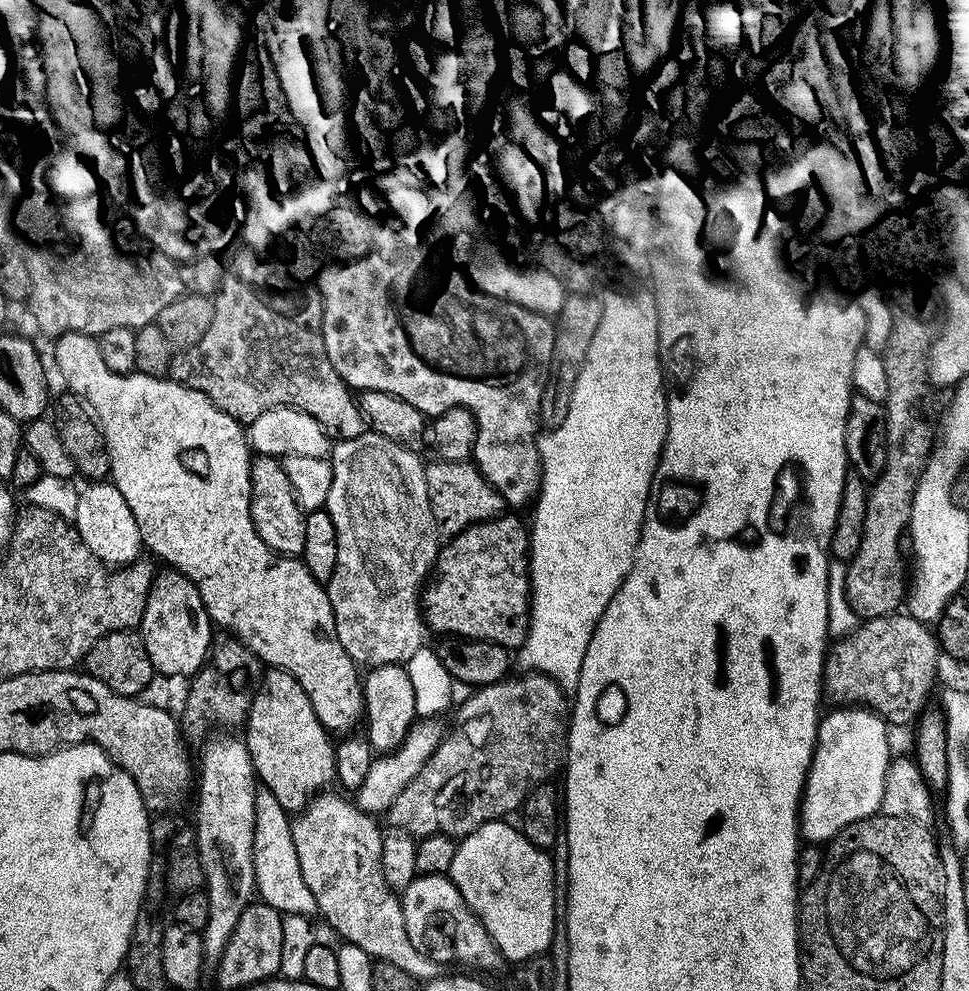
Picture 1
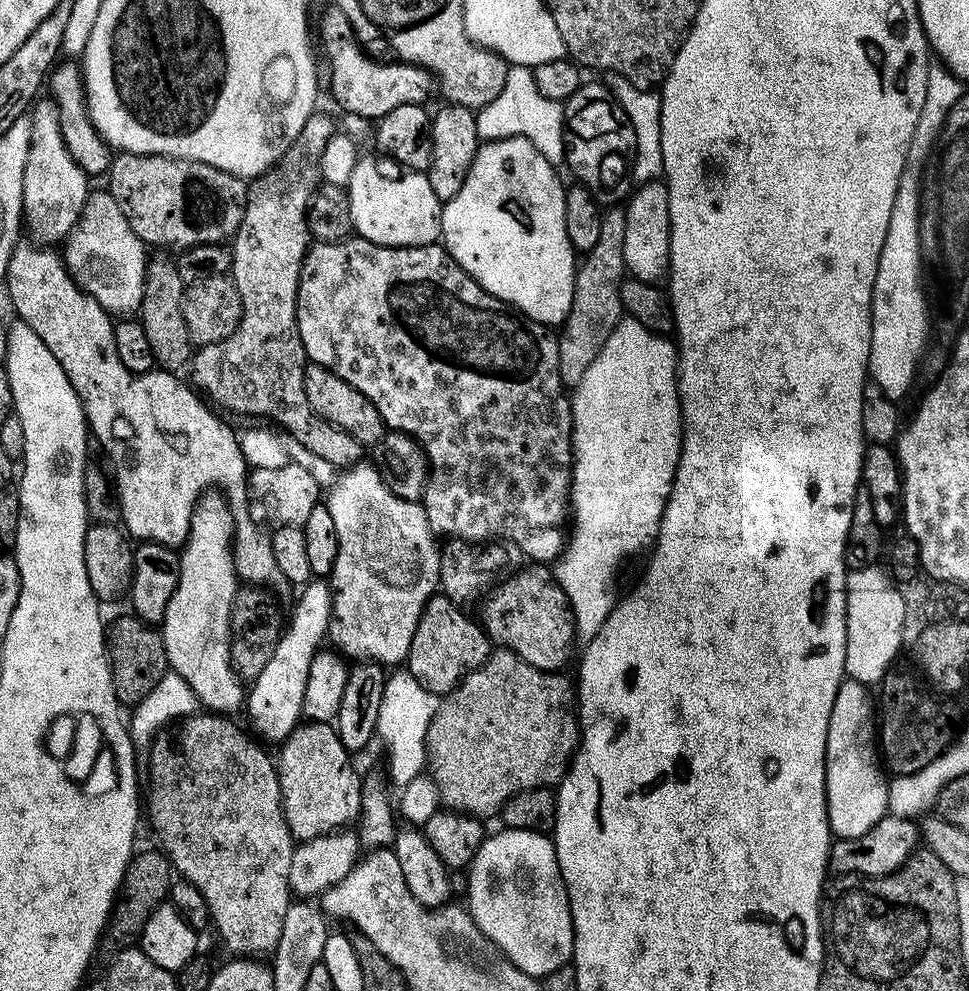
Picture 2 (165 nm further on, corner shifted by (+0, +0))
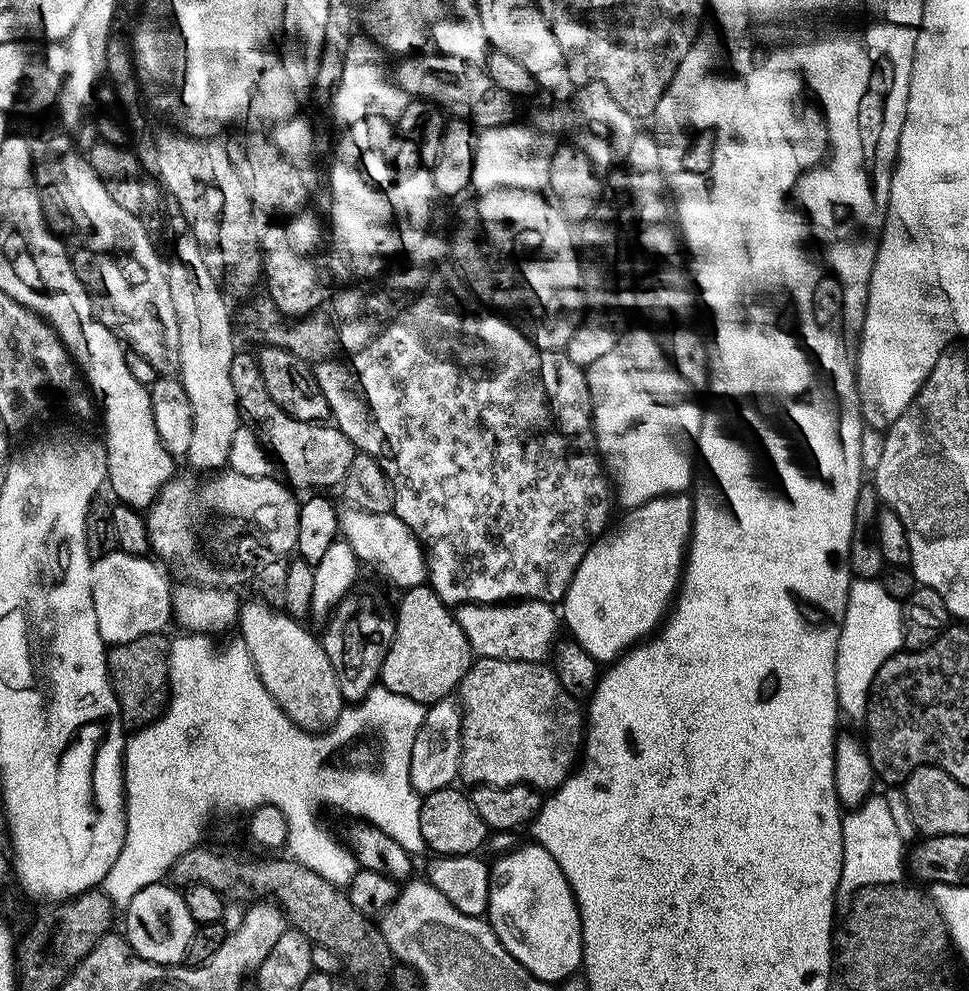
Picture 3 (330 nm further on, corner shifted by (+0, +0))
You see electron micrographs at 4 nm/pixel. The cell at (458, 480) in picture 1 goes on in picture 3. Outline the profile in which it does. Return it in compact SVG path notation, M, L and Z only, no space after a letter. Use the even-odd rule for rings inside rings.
M517 600L502 604L462 604L455 609L454 615L462 634L466 634L473 657L521 660L535 664L547 661L547 656L549 659L557 643L556 631L562 628L557 609L555 612L552 608L555 607L546 600Z

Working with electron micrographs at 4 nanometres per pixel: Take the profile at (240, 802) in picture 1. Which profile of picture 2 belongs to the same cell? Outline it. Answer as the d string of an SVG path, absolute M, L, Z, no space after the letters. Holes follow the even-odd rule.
M208 490L201 495L196 510L192 514L192 524L188 528L188 539L178 552L180 573L174 594L164 611L162 635L166 646L166 658L171 671L178 673L190 686L201 705L209 713L233 714L245 707L246 688L239 675L233 671L230 662L230 610L236 597L238 577L232 561L234 543L234 521L225 497L217 491Z

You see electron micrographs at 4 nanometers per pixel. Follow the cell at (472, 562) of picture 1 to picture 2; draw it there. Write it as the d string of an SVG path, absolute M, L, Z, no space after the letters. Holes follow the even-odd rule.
M540 562L527 566L529 568L522 569L517 576L501 579L483 597L484 609L478 620L497 649L512 652L522 658L522 662L530 662L530 666L543 672L559 673L563 669L560 667L571 658L572 644L576 640L572 608L562 586L556 583L551 567Z

